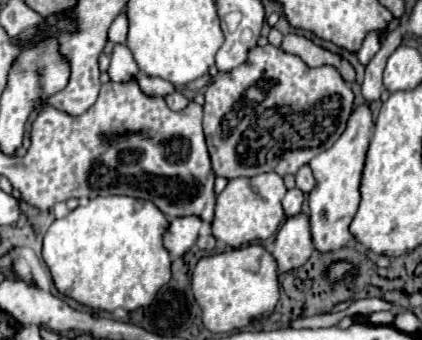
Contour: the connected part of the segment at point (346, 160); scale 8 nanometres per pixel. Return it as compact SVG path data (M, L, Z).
M368 104L358 106L352 112L348 126L344 134L338 138L338 142L310 162L310 168L316 178L314 190L308 194L310 234L312 234L312 244L318 252L334 252L354 240L348 226L360 204L360 178L362 178L362 168L364 168L364 158L368 152L372 128L374 124L372 124L372 112Z

